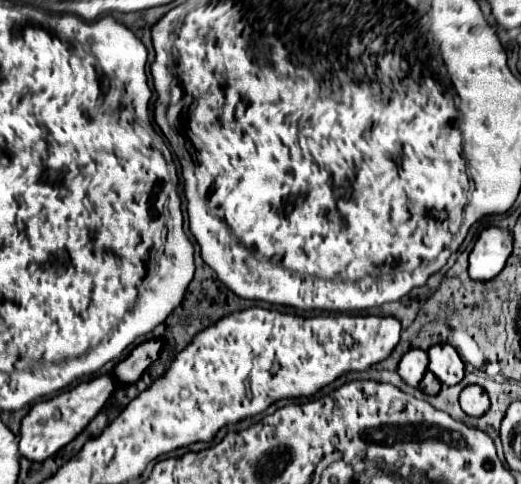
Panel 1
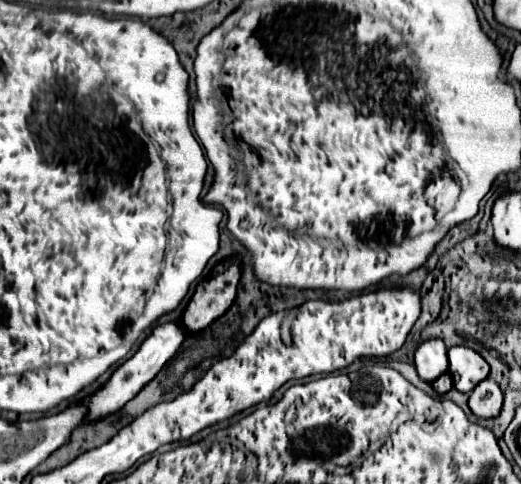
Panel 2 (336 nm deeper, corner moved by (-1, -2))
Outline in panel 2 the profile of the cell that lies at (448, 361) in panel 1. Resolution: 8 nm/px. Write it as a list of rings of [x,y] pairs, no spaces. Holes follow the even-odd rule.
[[[454,346],[448,350],[448,374],[452,376],[454,388],[460,392],[472,392],[476,384],[480,384],[486,376],[490,366],[486,360],[466,346]]]

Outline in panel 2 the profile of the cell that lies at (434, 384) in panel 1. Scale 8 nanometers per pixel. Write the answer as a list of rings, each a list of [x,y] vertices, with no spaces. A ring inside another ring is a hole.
[[[444,372],[440,378],[436,378],[434,382],[432,382],[432,388],[442,396],[442,394],[446,394],[450,388],[452,388],[452,378],[450,378],[450,374],[448,372]]]

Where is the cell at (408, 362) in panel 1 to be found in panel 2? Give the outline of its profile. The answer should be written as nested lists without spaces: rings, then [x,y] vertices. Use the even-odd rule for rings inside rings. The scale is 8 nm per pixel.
[[[440,338],[422,342],[416,350],[414,364],[416,364],[418,376],[424,382],[434,382],[438,376],[442,376],[448,370],[448,356],[446,356],[444,342]]]

